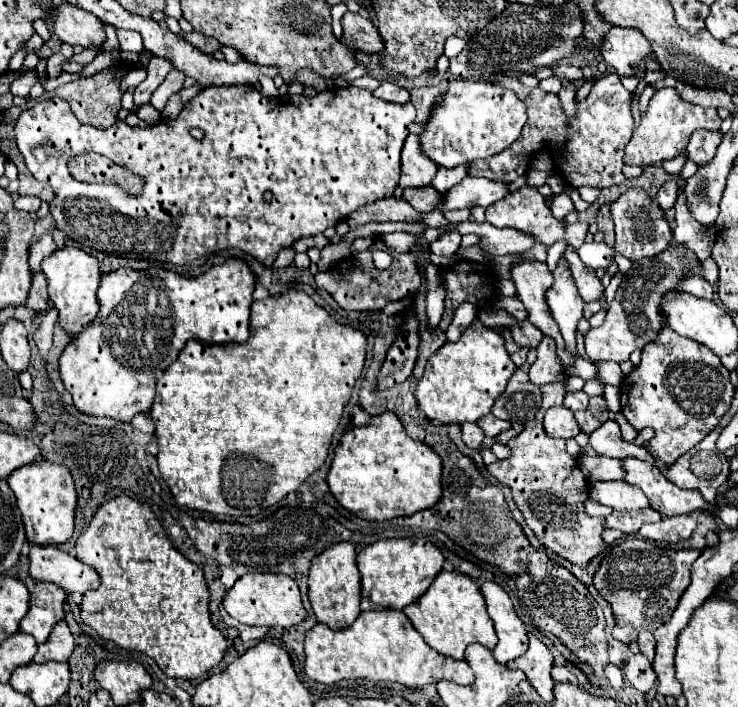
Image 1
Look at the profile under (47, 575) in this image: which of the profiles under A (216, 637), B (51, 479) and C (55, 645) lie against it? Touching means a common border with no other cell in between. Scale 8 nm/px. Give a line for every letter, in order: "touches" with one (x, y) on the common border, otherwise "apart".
A: touches (89, 567)
B: touches (43, 545)
C: apart

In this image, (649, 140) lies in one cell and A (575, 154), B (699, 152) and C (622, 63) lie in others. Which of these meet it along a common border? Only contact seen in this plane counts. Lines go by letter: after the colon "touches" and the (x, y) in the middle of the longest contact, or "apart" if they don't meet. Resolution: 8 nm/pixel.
A: touches (625, 146)
B: touches (698, 129)
C: apart

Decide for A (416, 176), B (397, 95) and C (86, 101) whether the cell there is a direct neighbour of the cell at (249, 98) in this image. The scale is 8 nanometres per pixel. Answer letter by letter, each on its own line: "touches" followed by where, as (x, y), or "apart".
A: touches (400, 159)
B: touches (388, 101)
C: touches (76, 117)

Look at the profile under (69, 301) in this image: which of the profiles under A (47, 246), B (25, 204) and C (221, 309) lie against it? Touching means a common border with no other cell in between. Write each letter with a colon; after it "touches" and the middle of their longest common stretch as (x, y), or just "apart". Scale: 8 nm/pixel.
A: touches (45, 258)
B: apart
C: touches (97, 310)

